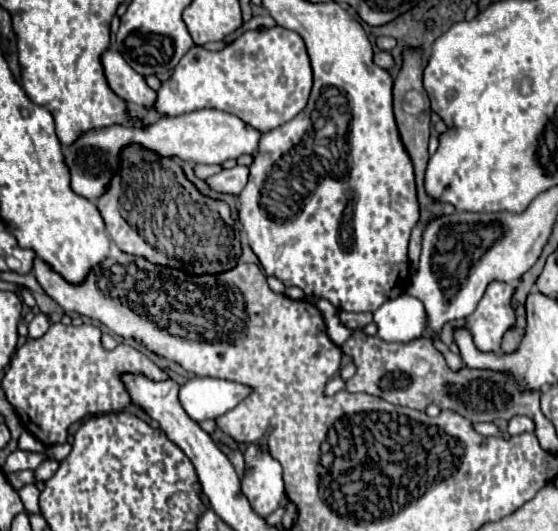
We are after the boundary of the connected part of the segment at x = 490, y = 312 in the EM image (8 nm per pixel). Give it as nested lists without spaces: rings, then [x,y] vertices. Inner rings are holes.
[[[499,280],[487,286],[483,300],[467,318],[467,328],[481,352],[501,352],[501,338],[515,326],[515,308],[511,306],[515,286]]]

